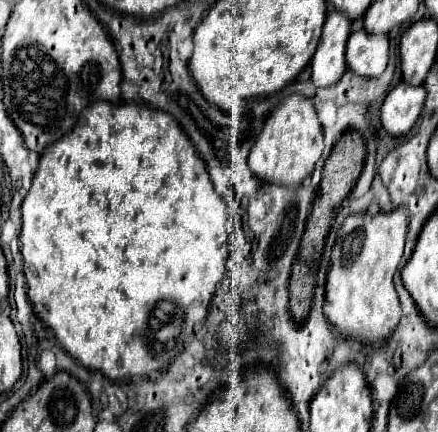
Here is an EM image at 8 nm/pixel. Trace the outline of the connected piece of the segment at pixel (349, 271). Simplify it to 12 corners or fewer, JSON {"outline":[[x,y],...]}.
{"outline":[[409,213],[349,215],[325,285],[327,321],[381,345]]}

